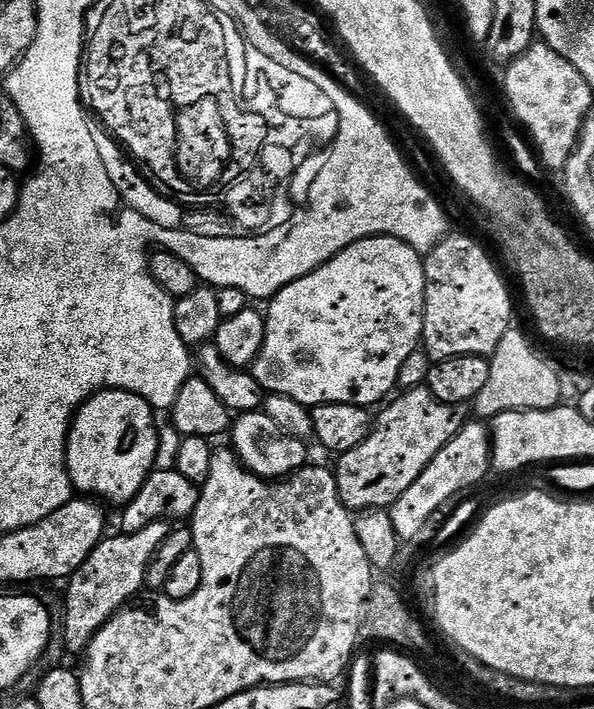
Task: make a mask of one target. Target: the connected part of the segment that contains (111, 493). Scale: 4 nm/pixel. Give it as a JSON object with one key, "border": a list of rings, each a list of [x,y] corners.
{"border":[[[105,390],[85,400],[72,418],[72,427],[68,429],[68,473],[73,489],[88,498],[109,500],[112,504],[120,504],[119,506],[131,505],[148,475],[156,468],[160,437],[156,416],[154,409],[133,392]]]}

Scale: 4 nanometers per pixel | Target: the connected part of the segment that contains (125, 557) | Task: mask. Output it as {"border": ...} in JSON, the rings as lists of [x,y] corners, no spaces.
{"border":[[[159,520],[146,530],[127,534],[109,535],[101,540],[92,551],[90,558],[67,581],[68,593],[64,596],[64,647],[69,653],[83,653],[88,643],[98,634],[108,619],[125,607],[140,592],[140,587],[148,580],[148,567],[152,559],[174,528],[167,520]]]}

